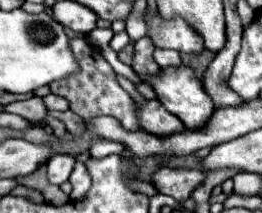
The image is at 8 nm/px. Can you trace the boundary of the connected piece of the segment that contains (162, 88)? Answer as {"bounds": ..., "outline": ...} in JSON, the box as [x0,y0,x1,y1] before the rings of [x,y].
{"bounds":[149,67,215,129],"outline":[[[189,67],[161,69],[149,83],[163,107],[177,115],[187,129],[203,129],[209,123],[215,105],[209,93],[205,93],[201,79],[197,79]]]}

